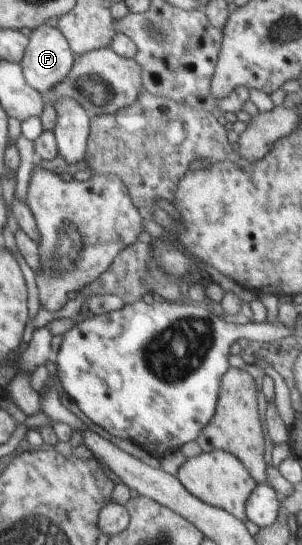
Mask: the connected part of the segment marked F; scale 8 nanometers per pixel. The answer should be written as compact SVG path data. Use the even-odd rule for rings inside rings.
M42 23L39 27L31 30L31 43L27 47L27 53L20 62L20 66L29 87L33 87L39 95L49 99L55 93L53 91L55 85L61 83L69 75L69 71L73 69L74 58L75 55L65 37L61 35L61 31L56 27Z

